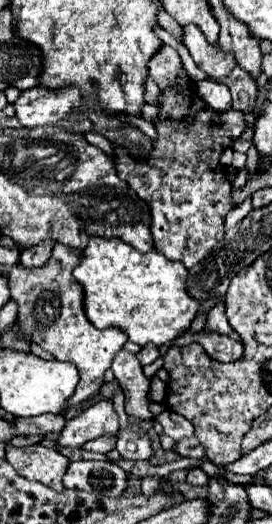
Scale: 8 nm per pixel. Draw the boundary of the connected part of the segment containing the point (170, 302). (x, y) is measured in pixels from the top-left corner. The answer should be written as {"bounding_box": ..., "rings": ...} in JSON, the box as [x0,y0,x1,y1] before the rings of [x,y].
{"bounding_box":[74,236,200,346],"rings":[[[96,236],[90,238],[90,244],[84,248],[84,256],[80,264],[74,268],[74,278],[84,286],[84,310],[88,320],[96,328],[108,328],[108,326],[122,328],[128,334],[130,342],[140,346],[146,346],[148,342],[156,346],[164,346],[190,328],[192,320],[198,314],[200,302],[196,302],[196,298],[188,294],[186,276],[188,272],[182,262],[170,262],[156,250],[140,252],[118,238],[106,240]]]}

